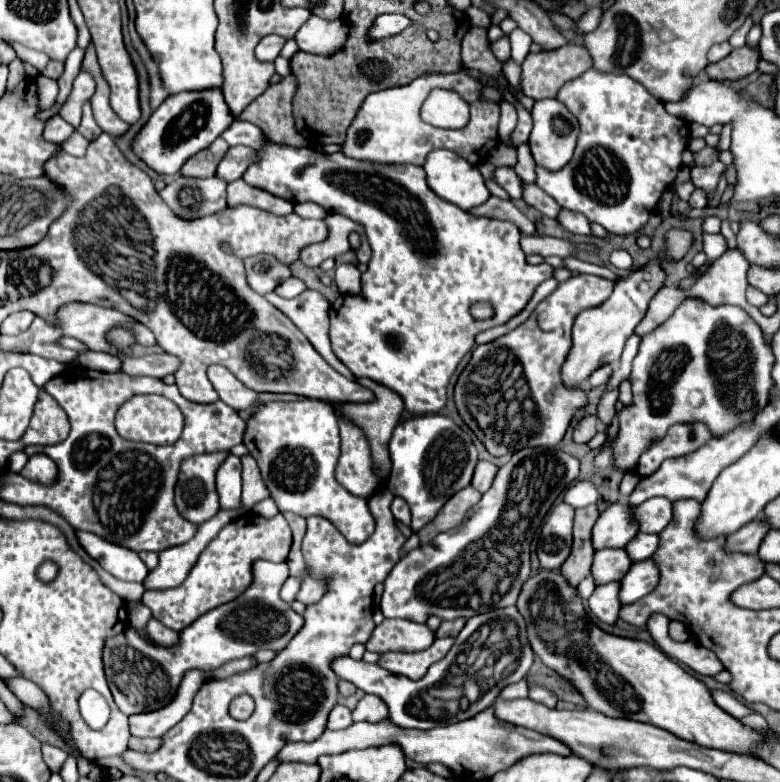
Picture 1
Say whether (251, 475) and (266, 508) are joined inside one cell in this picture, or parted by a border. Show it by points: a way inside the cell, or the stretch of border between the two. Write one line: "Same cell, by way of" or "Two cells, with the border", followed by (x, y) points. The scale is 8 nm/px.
Two cells, with the border (252, 511), (253, 506), (255, 504), (258, 504), (259, 502), (262, 502), (263, 500), (266, 500), (270, 497)

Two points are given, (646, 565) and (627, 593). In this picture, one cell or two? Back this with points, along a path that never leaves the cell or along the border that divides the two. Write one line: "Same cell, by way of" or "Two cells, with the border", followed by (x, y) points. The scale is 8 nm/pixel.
Same cell, by way of (636, 580)

